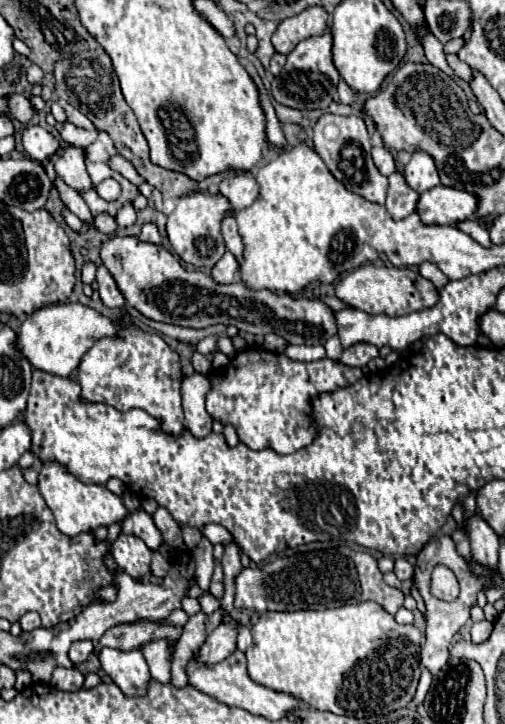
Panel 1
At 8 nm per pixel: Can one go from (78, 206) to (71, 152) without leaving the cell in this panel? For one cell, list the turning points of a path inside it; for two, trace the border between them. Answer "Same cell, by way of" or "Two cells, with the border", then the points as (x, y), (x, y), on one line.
Two cells, with the border (57, 178), (60, 178), (61, 182), (66, 183), (68, 187), (71, 187), (72, 189), (75, 189), (77, 192), (79, 192)

